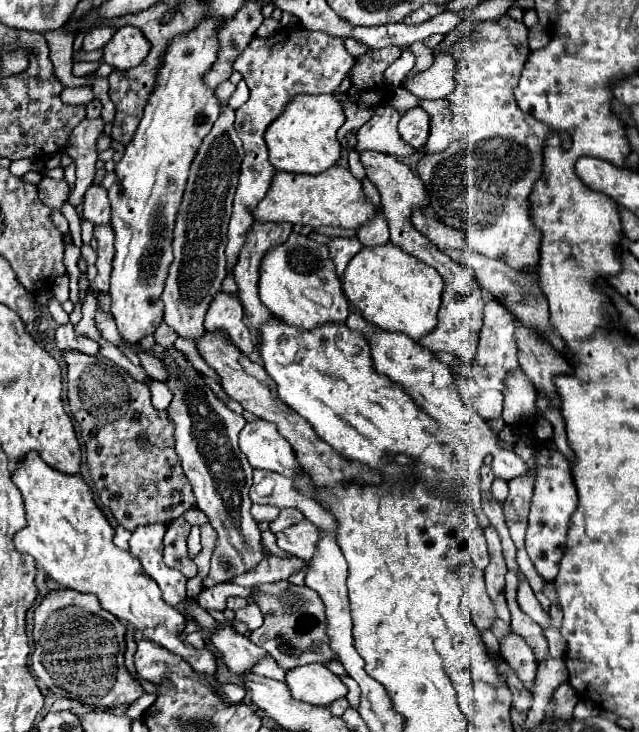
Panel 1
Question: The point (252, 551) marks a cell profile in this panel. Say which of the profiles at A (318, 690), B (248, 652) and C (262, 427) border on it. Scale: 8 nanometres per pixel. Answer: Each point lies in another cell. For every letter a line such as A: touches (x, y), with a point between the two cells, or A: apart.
A: apart
B: apart
C: touches (241, 449)

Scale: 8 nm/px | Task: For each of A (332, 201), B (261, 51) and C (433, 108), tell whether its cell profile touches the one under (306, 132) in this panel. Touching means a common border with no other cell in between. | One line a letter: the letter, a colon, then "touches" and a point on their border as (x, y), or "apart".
A: touches (305, 173)
B: touches (278, 115)
C: apart

